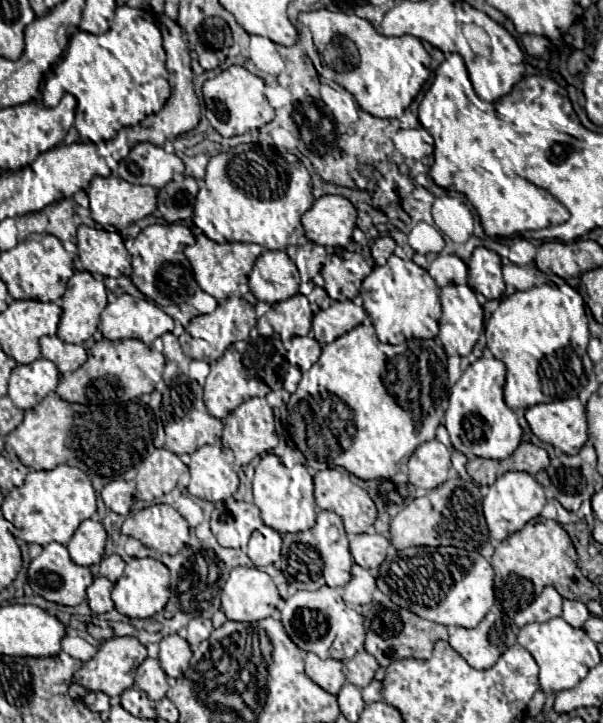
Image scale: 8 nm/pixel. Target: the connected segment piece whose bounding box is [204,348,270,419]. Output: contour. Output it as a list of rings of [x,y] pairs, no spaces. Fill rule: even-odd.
[[[229,348],[218,361],[210,363],[210,375],[204,383],[204,403],[210,415],[224,419],[246,399],[264,397],[268,391],[266,383],[246,371],[242,354]]]

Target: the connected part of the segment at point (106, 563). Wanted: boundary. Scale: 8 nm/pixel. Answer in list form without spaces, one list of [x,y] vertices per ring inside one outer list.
[[[108,555],[100,561],[100,575],[104,575],[106,579],[110,579],[112,583],[116,583],[124,573],[124,561],[120,555]]]

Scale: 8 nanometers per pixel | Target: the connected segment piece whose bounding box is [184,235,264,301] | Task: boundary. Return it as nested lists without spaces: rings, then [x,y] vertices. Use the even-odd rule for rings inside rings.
[[[198,235],[196,243],[186,247],[184,255],[192,265],[194,279],[200,285],[200,289],[210,293],[216,301],[224,301],[230,293],[238,289],[238,285],[248,283],[248,275],[254,267],[254,261],[262,251],[264,249],[254,243],[214,243],[206,235]]]

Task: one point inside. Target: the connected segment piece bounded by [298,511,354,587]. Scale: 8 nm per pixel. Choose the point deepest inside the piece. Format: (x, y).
(328, 536)

